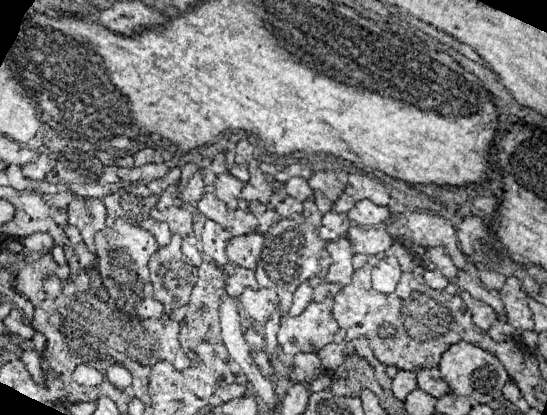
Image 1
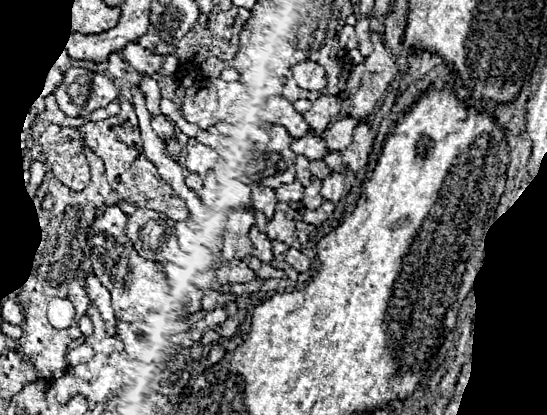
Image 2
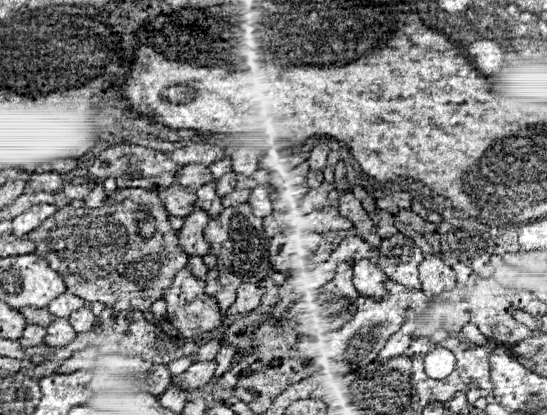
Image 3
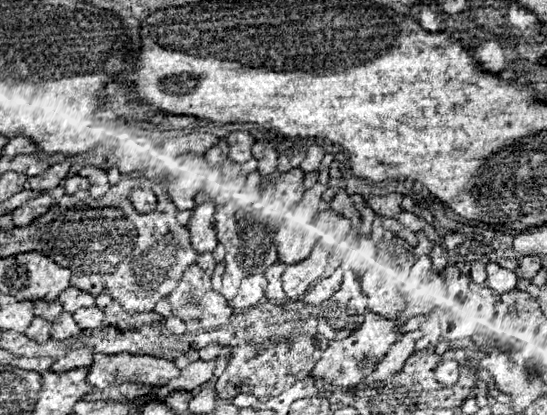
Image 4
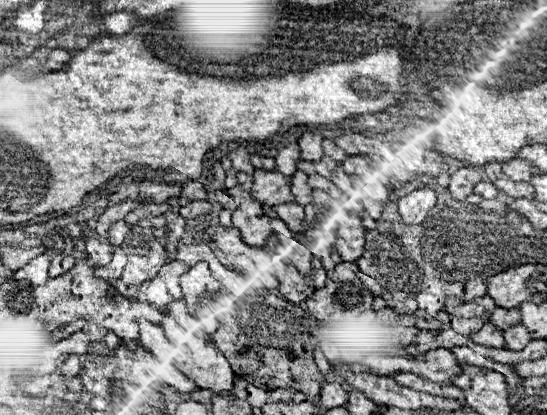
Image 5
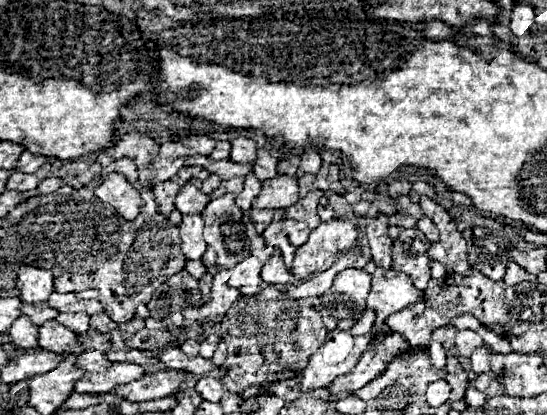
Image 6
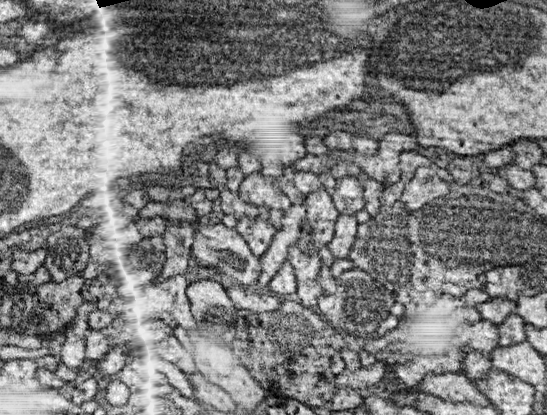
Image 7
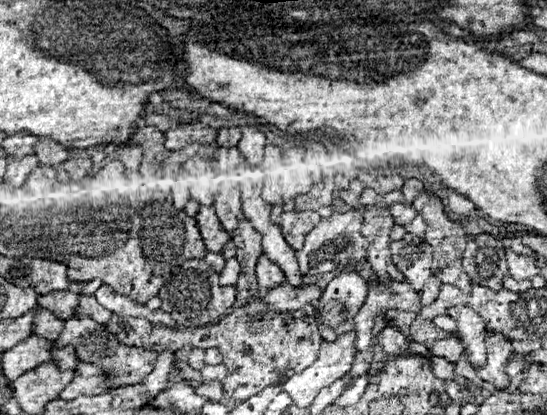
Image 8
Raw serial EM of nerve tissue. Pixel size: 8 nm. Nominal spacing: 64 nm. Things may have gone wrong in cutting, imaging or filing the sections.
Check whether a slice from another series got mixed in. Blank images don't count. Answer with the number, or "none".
none

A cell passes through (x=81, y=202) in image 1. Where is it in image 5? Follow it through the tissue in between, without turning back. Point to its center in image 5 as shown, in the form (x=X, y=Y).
(x=112, y=270)

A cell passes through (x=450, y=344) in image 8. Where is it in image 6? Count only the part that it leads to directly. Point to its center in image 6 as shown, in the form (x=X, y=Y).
(x=466, y=341)

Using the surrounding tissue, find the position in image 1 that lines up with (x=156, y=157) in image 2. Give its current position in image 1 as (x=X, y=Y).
(x=230, y=328)

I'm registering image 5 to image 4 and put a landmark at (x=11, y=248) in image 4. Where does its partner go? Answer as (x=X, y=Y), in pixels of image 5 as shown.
(x=545, y=256)

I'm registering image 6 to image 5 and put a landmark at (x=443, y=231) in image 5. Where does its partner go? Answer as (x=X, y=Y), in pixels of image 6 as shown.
(x=98, y=227)

